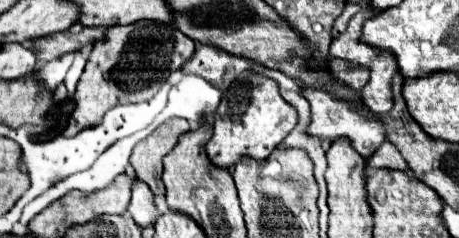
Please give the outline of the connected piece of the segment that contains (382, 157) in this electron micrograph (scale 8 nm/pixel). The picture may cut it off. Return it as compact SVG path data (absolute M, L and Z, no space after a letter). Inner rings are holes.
M389 141L382 143L382 147L372 155L370 169L398 169L398 171L410 171L404 157Z

